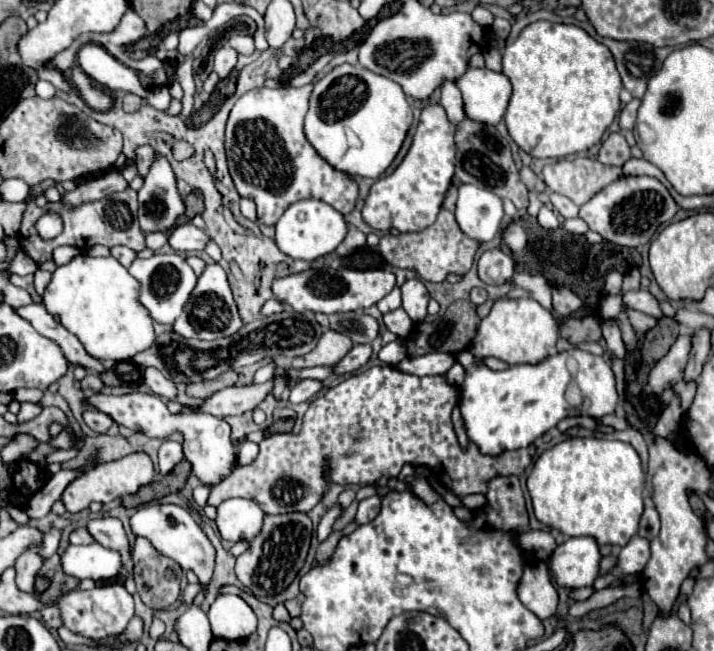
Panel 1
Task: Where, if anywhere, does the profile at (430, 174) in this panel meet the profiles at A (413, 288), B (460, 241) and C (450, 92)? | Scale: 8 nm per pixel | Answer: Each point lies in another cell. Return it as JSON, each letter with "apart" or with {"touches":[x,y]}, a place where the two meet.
{"A":"apart","B":{"touches":[423,228]},"C":{"touches":[446,114]}}

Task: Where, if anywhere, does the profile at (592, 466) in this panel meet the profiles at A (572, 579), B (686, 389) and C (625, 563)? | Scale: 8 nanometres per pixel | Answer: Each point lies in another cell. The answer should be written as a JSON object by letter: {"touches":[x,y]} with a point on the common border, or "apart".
{"A":{"touches":[586,536]},"B":"apart","C":{"touches":[624,545]}}

